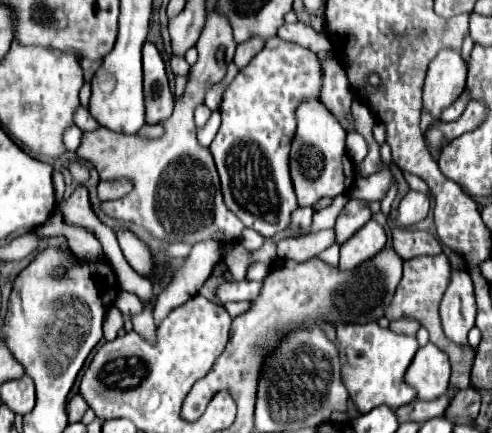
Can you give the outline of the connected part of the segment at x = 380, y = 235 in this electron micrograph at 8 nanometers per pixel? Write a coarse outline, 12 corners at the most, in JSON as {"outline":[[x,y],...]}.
{"outline":[[368,220],[340,246],[340,268],[350,270],[386,246],[386,232]]}

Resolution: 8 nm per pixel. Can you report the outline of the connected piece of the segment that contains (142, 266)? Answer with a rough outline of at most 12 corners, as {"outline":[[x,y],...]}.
{"outline":[[130,230],[116,236],[124,258],[142,276],[154,272],[150,248]]}

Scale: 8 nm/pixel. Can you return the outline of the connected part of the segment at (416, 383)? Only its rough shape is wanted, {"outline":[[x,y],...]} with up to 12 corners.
{"outline":[[428,342],[418,348],[404,380],[416,398],[446,394],[448,356]]}

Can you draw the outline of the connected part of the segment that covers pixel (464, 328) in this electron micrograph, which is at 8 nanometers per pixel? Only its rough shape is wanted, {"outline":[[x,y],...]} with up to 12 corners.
{"outline":[[452,270],[440,302],[444,334],[468,346],[474,326],[472,278]]}

